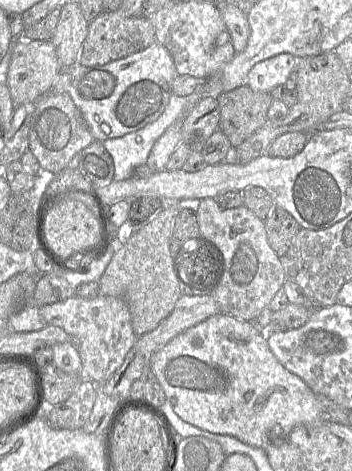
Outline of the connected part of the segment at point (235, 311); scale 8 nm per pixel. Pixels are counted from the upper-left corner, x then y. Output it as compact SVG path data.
M214 198L200 199L196 211L200 237L213 243L221 253L223 274L210 293L221 313L254 322L283 286L285 272L280 258L270 247L264 221L244 205L223 208Z

